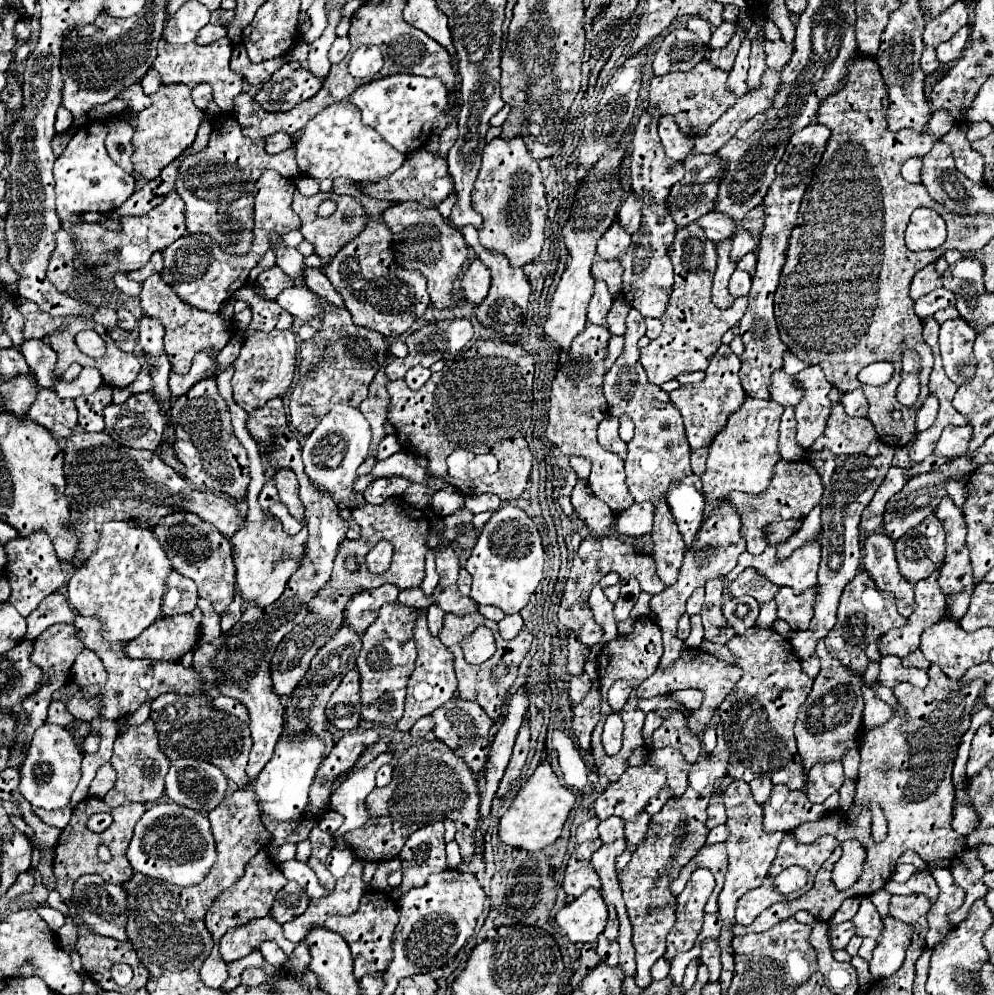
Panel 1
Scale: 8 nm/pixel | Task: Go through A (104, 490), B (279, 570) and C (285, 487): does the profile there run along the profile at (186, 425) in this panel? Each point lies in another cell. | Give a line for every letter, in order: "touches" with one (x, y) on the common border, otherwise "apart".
A: touches (217, 492)
B: touches (234, 433)
C: apart

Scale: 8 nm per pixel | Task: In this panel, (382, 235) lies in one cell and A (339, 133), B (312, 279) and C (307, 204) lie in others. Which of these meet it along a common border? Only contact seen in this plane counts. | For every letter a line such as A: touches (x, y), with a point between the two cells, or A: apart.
A: touches (347, 179)
B: touches (332, 287)
C: touches (360, 231)

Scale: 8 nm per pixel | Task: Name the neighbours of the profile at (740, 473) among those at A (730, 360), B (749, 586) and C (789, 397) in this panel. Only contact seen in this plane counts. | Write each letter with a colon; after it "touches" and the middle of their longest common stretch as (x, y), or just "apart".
A: touches (727, 420)
B: apart
C: touches (777, 402)

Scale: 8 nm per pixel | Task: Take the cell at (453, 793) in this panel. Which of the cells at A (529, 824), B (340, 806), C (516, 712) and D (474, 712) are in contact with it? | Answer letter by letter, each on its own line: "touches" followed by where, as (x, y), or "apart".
A: apart
B: touches (366, 809)
C: touches (477, 812)
D: touches (458, 756)

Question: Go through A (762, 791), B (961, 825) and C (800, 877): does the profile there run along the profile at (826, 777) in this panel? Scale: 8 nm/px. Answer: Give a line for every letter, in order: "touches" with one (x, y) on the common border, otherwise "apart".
A: apart
B: apart
C: apart

